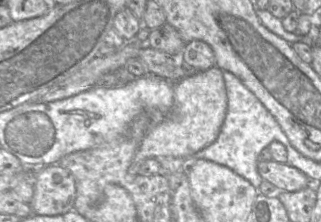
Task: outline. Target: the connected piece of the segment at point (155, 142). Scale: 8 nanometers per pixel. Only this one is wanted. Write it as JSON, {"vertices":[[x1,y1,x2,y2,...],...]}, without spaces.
{"vertices":[[216,66,203,72,190,71,183,79,172,83,175,85,172,109,164,121,146,134,129,166,129,173,139,174,141,164,149,158,190,158,211,145,220,133,228,105,223,71]]}

